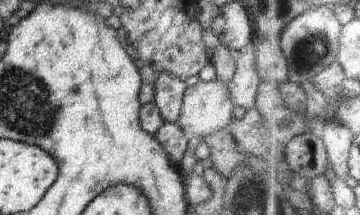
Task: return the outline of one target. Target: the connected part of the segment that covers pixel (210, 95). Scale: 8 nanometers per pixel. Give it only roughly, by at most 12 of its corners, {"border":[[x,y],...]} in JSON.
{"border":[[229,84],[187,86],[176,124],[184,134],[225,131],[237,117]]}

